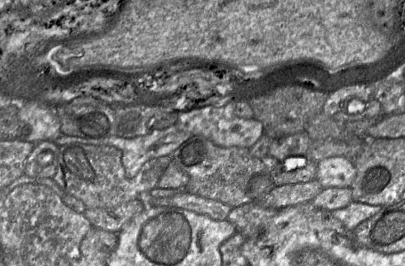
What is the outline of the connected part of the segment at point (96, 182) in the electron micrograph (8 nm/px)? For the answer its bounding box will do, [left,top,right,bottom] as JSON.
[53,144,171,208]

